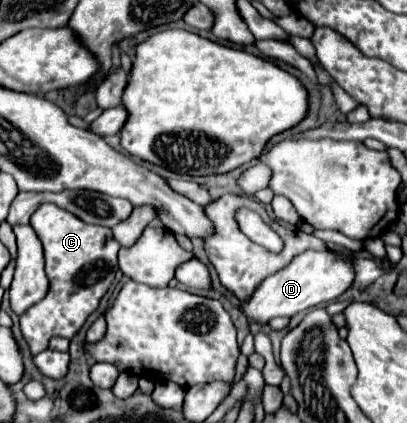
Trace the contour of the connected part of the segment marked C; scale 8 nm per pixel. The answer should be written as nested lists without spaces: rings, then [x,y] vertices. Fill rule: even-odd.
[[[43,204],[31,216],[31,226],[37,232],[43,252],[45,252],[45,272],[49,278],[49,292],[47,296],[33,304],[21,316],[21,332],[31,346],[31,354],[47,350],[49,340],[53,336],[73,338],[79,328],[85,324],[89,314],[99,308],[101,298],[111,288],[115,280],[117,266],[117,240],[105,226],[93,226],[81,222],[71,212],[55,204]]]

